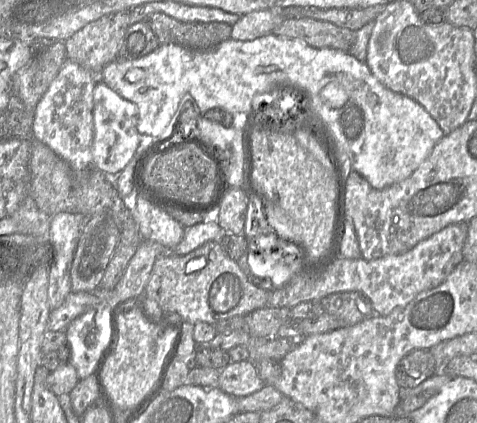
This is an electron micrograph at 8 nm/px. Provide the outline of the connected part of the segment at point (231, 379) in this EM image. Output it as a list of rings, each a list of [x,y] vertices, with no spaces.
[[[252,360],[230,362],[220,371],[219,388],[239,398],[261,390],[266,383],[260,377]]]

